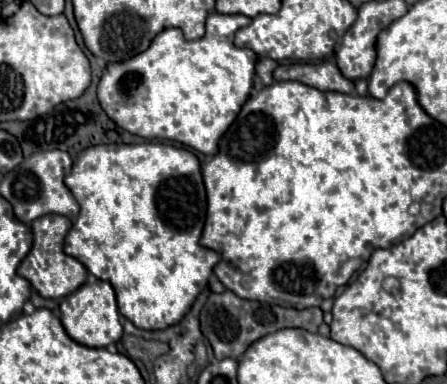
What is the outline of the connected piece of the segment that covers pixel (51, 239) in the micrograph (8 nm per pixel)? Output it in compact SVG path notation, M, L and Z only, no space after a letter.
M48 214L48 216L42 216L42 218L32 222L34 244L32 244L32 250L28 252L28 256L20 262L18 274L22 278L26 278L42 298L68 296L70 292L74 292L76 288L80 288L86 282L88 270L76 258L66 256L66 262L64 262L62 246L64 246L64 236L66 236L70 226L72 226L70 218L60 216L60 214Z

